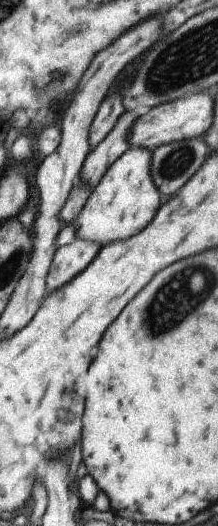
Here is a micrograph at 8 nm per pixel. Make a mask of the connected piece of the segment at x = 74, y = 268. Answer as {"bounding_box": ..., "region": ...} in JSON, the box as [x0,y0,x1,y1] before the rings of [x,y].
{"bounding_box":[47,238,102,291],"region":[[[75,238],[73,242],[57,249],[48,277],[47,291],[56,291],[73,281],[97,258],[102,245],[90,240]]]}

